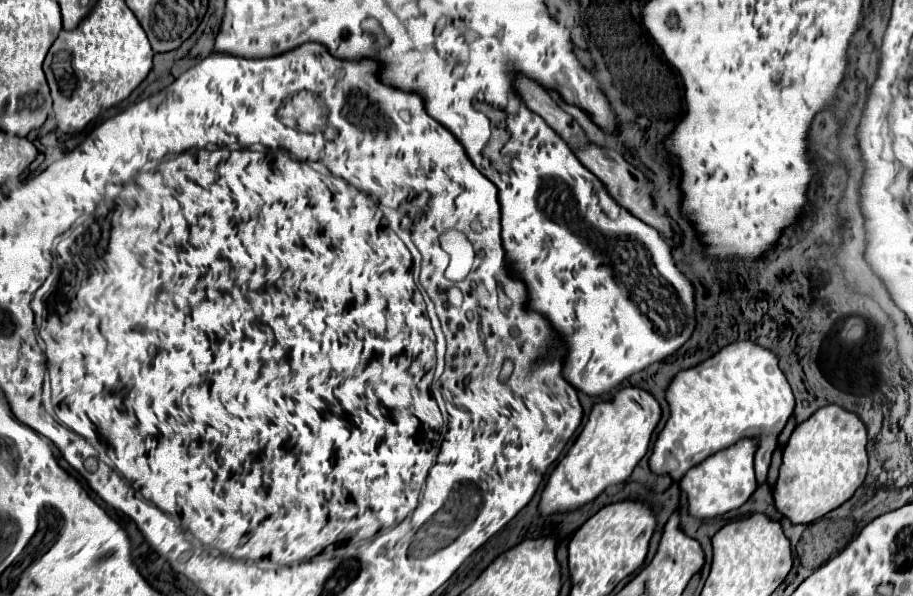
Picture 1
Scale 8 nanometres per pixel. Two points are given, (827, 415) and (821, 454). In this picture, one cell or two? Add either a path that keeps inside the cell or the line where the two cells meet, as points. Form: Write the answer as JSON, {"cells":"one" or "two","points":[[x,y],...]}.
{"cells":"one","points":[[828,435]]}

